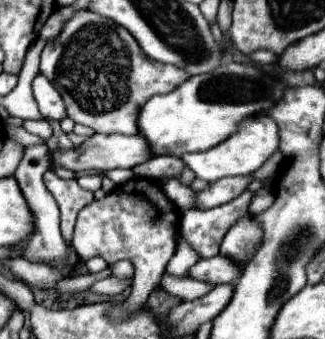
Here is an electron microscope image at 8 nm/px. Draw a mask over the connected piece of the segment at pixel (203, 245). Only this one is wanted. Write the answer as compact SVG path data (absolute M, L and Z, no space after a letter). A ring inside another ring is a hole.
M242 192L228 204L210 210L182 210L180 234L200 258L212 258L220 252L220 244L228 228L248 214L250 200L256 192Z

